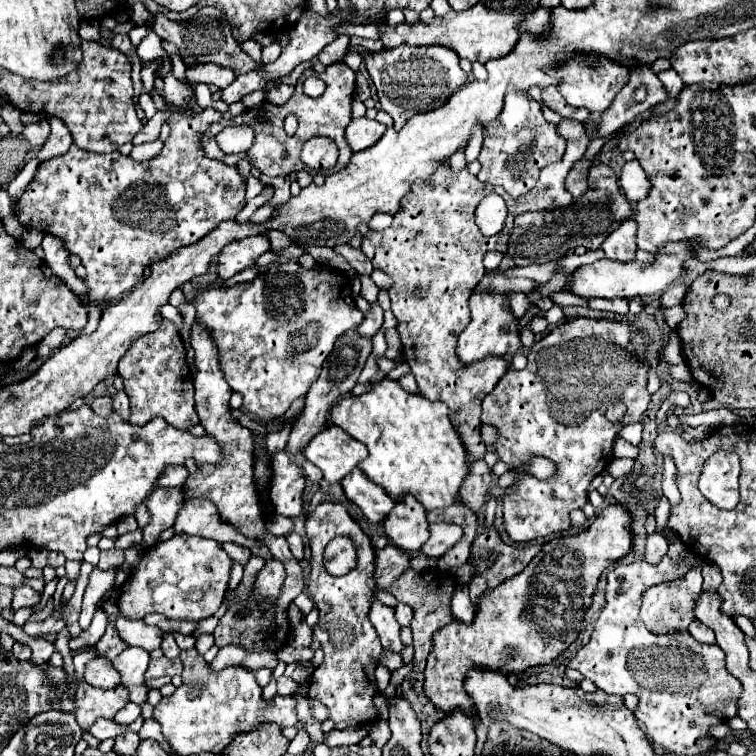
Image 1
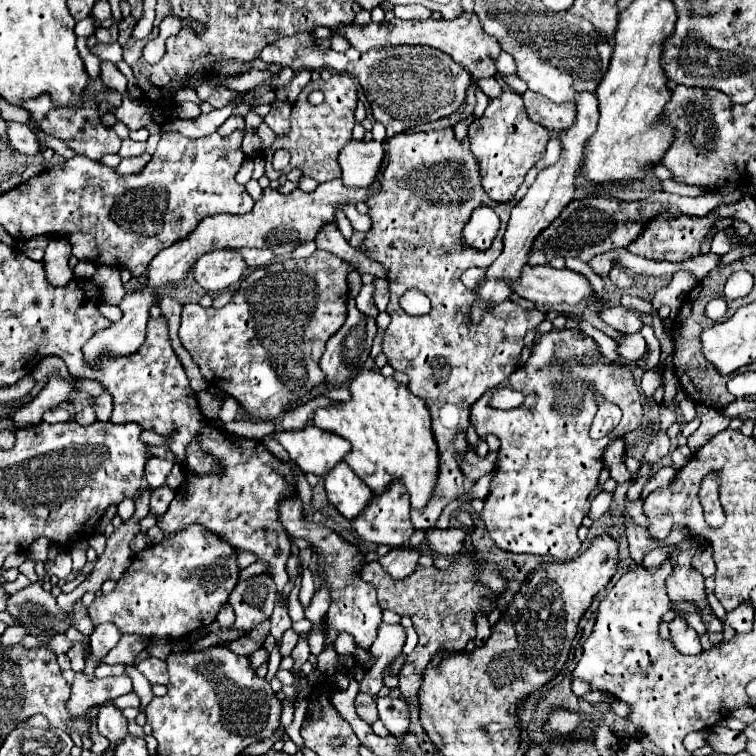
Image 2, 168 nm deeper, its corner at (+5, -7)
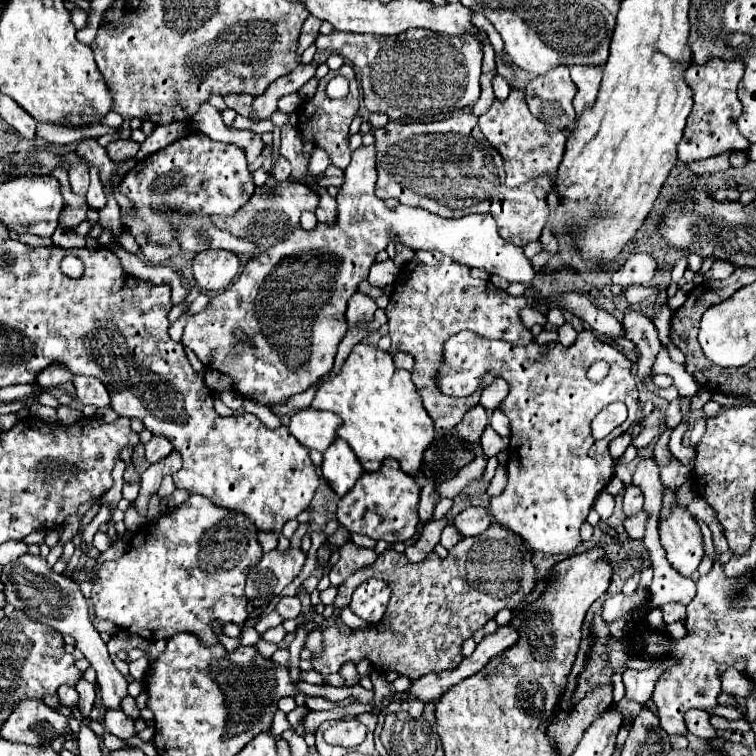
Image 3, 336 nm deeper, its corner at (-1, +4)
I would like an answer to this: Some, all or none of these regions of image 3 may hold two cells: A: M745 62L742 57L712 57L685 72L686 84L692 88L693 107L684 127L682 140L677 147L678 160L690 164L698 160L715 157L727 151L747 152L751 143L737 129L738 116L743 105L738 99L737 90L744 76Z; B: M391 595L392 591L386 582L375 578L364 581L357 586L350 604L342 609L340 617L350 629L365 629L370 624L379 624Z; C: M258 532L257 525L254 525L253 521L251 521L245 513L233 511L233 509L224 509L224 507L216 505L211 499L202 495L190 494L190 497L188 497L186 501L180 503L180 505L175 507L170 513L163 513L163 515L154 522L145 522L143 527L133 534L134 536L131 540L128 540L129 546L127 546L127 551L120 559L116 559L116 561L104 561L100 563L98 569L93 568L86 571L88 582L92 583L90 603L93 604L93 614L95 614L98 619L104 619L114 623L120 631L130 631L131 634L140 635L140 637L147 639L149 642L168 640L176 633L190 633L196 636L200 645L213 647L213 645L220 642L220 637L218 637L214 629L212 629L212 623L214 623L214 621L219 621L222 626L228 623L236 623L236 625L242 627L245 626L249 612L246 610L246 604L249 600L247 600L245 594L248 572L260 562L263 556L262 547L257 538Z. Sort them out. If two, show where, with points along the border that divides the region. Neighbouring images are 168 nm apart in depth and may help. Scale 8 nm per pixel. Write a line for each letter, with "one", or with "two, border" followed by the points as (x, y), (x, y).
A: one
B: two, border (349, 606), (355, 614), (370, 623)
C: one

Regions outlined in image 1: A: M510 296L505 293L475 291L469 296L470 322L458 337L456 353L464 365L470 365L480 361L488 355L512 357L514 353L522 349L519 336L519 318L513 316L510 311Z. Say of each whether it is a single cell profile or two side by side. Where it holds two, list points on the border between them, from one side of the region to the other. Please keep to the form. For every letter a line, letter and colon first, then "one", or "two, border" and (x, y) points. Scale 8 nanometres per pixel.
A: one

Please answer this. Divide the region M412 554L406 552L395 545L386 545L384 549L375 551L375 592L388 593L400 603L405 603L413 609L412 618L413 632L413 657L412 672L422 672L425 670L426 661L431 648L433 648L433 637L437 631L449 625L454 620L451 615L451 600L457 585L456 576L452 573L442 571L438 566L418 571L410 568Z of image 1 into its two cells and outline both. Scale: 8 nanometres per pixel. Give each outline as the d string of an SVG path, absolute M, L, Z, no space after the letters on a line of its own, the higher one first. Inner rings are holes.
M392 544L386 545L384 549L376 549L374 574L376 582L375 592L387 593L390 589L390 585L393 585L406 569L410 569L411 558L412 554L410 552L406 552Z
M438 566L421 571L413 568L406 569L401 577L393 585L390 585L387 593L394 596L396 601L405 603L405 605L408 605L414 611L414 617L410 625L413 629L412 646L415 651L412 661L412 672L422 672L425 670L429 652L433 648L434 634L454 620L453 615L451 615L451 597L453 597L456 585L456 576L452 573L442 571Z

